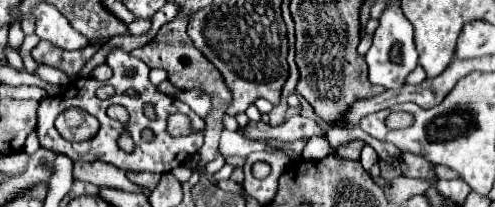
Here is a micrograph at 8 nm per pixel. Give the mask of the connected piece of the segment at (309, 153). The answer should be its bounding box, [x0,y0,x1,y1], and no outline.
[301,137,331,159]

